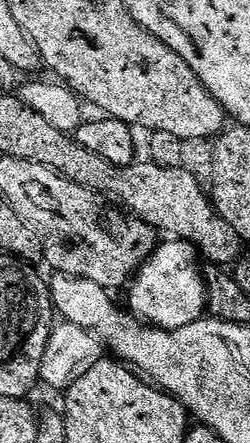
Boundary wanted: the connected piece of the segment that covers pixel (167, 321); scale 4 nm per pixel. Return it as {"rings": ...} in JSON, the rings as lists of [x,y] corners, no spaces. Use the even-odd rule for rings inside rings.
{"rings":[[[166,239],[158,243],[152,256],[137,269],[127,285],[128,311],[138,320],[154,327],[174,332],[176,328],[191,326],[206,315],[205,277],[202,265],[197,265],[198,253],[186,240]]]}

